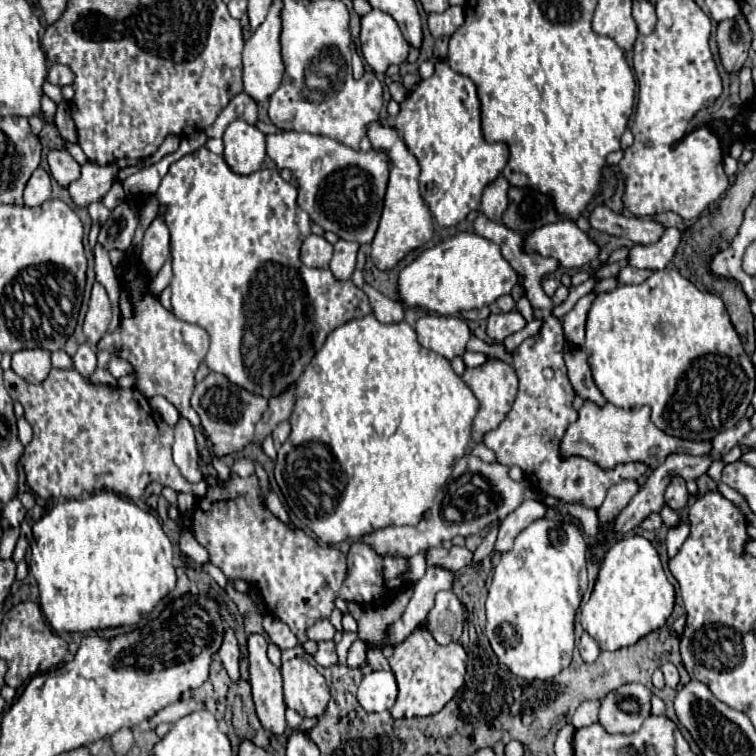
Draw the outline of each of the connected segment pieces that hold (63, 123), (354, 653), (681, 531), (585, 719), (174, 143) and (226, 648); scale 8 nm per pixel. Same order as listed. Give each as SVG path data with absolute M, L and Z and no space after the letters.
M61 102L61 104L57 104L55 126L59 128L61 136L63 136L67 142L75 144L75 142L77 142L77 130L75 130L75 124L73 124L73 120L71 120L69 112L67 112L67 106L69 106L67 102Z
M355 640L347 654L347 668L363 668L367 662L365 652L367 652L367 644L361 640Z
M681 522L677 528L671 528L669 530L669 534L667 534L667 554L669 554L669 558L673 558L677 552L679 552L679 548L681 548L681 544L687 540L687 536L689 536L689 526L685 524L685 522Z
M597 700L581 704L581 708L577 708L577 712L573 714L571 724L575 728L585 728L589 724L595 724L597 722L597 710L599 710L599 702Z
M167 136L167 138L165 138L165 142L159 146L159 150L157 150L153 156L149 156L149 158L143 162L143 166L151 166L153 162L161 160L165 154L175 152L177 148L179 148L179 136Z
M231 628L225 630L225 640L223 640L223 646L219 650L219 658L223 660L223 666L229 674L229 678L233 682L239 682L239 644L237 644L237 638L233 634Z

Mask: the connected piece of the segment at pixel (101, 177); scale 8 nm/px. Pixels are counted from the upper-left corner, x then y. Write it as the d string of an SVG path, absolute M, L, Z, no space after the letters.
M87 162L85 166L81 166L81 178L69 186L69 194L75 206L85 208L91 202L101 200L119 180L119 170L121 168L115 162L107 166L93 166L91 162Z

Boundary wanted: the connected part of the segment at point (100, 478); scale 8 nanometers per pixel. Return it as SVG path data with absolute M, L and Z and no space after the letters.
M53 368L49 378L41 384L29 384L13 370L7 370L5 388L13 400L23 404L25 418L33 428L33 440L25 446L23 452L23 468L29 488L39 498L79 498L89 492L113 490L131 500L139 500L147 484L153 480L173 488L175 492L193 492L195 496L203 496L203 484L189 484L171 458L173 428L161 418L157 410L149 406L147 398L137 388L91 384L73 368Z

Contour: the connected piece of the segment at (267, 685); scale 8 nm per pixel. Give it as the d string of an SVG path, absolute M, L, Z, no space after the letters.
M251 634L247 646L249 646L251 688L253 688L253 700L257 706L257 716L265 730L273 732L275 736L281 736L287 730L281 672L267 658L265 636Z

